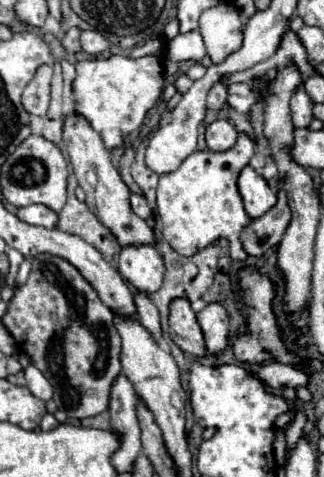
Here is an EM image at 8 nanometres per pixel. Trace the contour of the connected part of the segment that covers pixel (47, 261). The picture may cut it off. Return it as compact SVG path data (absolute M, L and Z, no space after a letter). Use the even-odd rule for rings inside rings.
M42 254L32 260L32 270L24 286L16 288L10 308L2 318L2 324L18 342L20 350L28 354L30 362L48 378L54 386L54 402L58 410L64 410L68 418L88 418L108 410L110 386L116 374L122 372L120 366L120 336L112 326L112 310L104 306L96 290L82 278L82 274L66 260Z

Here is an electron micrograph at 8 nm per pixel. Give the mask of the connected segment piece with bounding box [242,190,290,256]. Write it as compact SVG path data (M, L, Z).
M278 190L278 202L264 216L252 220L242 230L242 244L250 256L262 256L266 250L280 244L286 226L290 224L290 208L286 192Z

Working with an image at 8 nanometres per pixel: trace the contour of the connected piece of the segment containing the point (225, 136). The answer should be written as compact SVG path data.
M216 120L206 130L206 144L214 152L224 152L236 144L238 132L228 120Z

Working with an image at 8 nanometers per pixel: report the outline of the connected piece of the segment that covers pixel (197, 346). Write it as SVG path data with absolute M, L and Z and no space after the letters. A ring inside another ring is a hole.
M174 300L170 304L170 338L190 356L202 358L208 354L202 330L188 300Z

